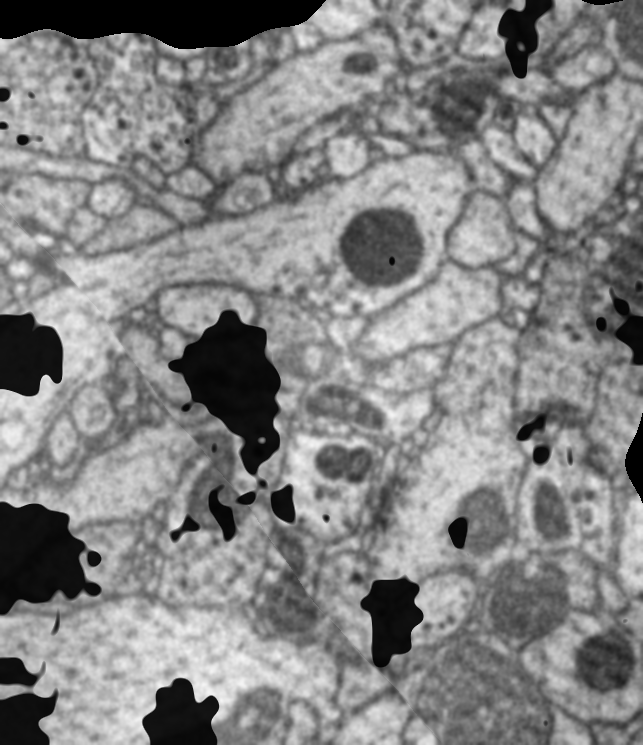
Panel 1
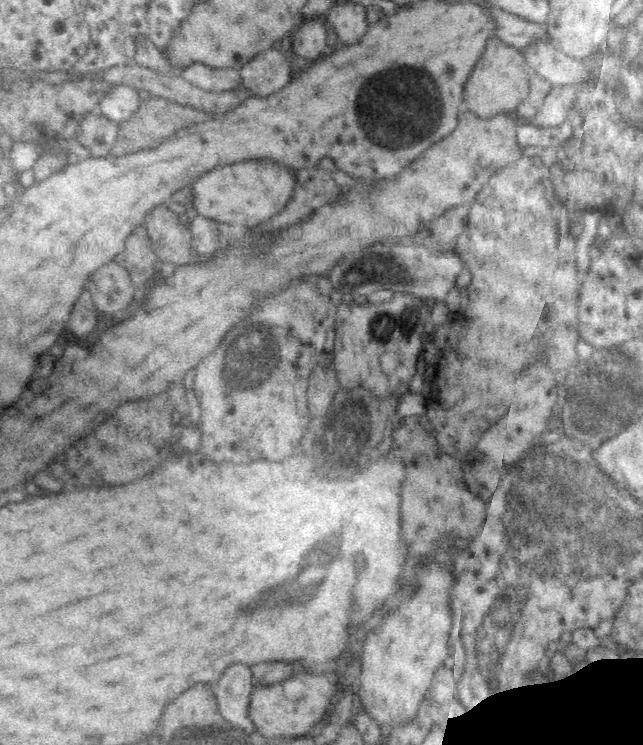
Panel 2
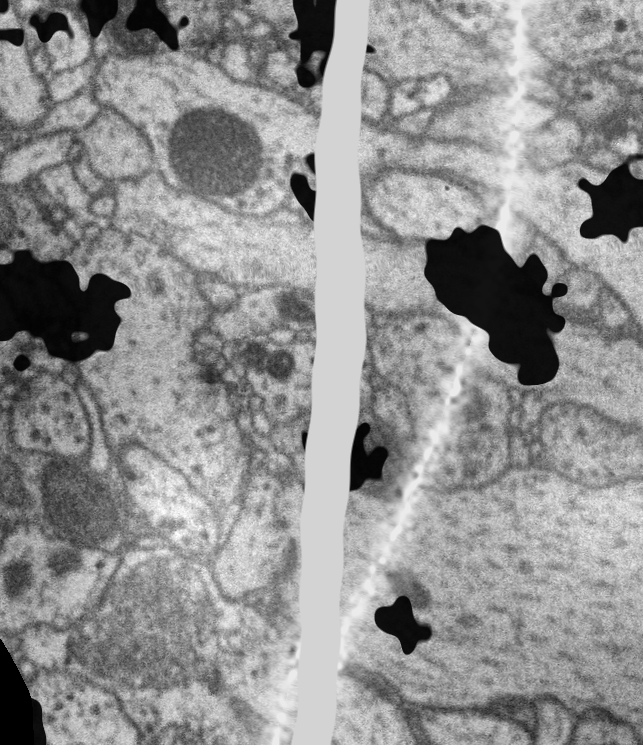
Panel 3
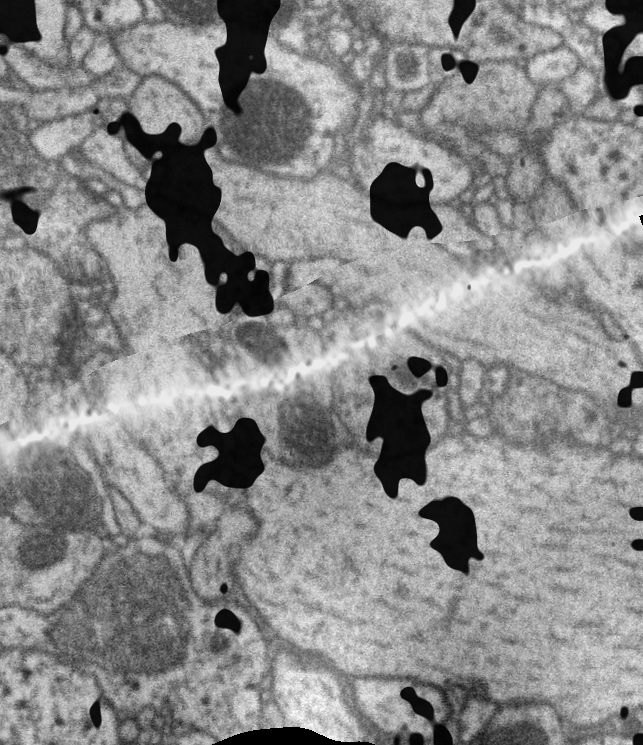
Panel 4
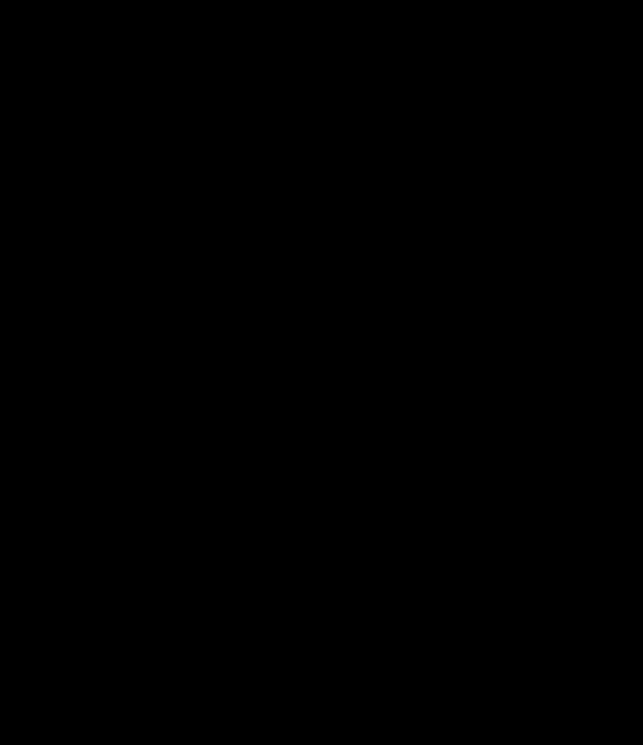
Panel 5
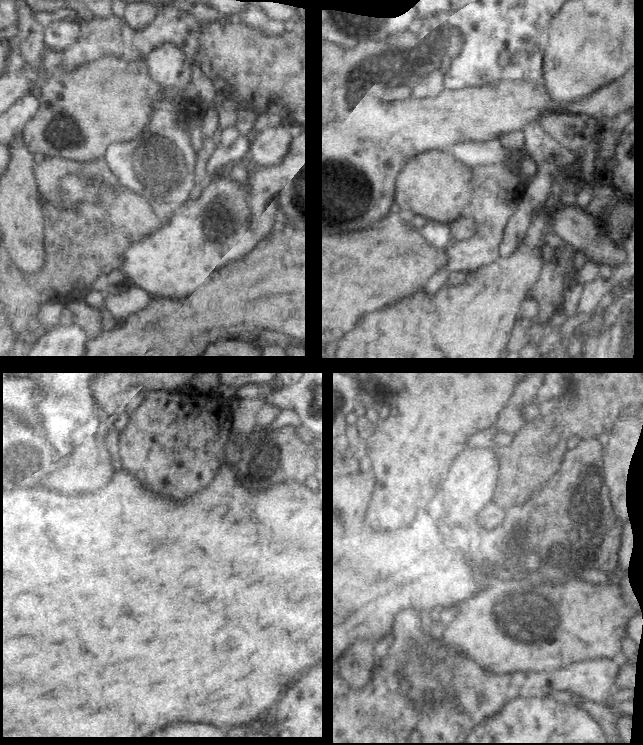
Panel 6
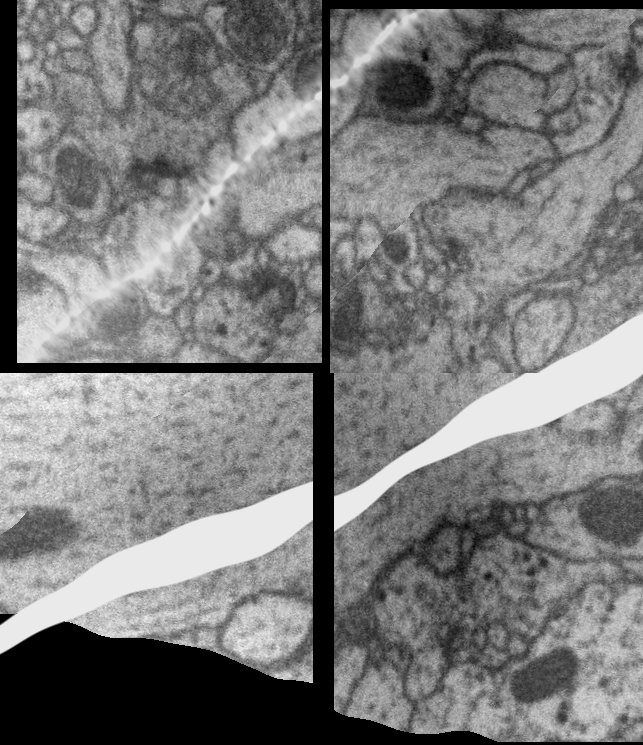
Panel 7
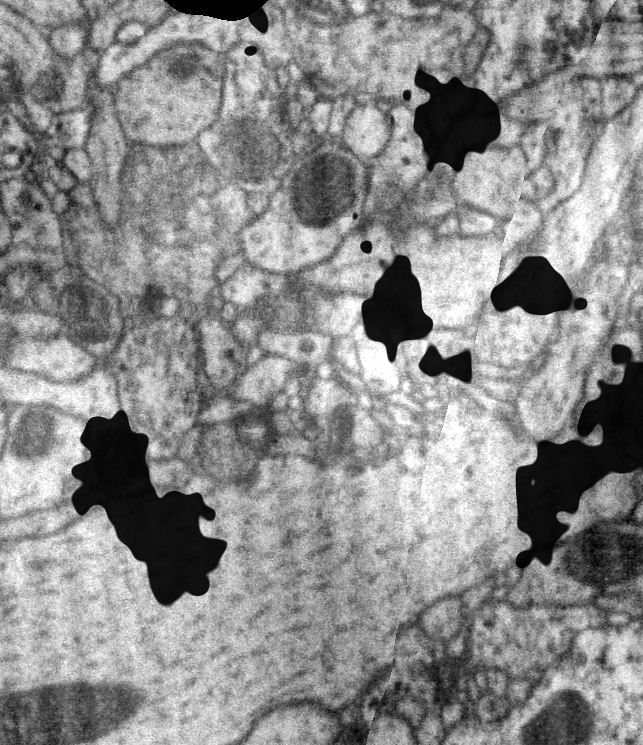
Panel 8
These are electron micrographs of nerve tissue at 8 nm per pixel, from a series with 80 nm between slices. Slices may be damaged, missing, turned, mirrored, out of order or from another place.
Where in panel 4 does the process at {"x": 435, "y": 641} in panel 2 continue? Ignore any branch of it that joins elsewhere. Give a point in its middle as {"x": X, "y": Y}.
{"x": 320, "y": 724}

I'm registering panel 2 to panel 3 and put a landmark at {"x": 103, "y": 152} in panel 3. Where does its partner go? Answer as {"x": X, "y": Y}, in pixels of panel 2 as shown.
{"x": 511, "y": 81}

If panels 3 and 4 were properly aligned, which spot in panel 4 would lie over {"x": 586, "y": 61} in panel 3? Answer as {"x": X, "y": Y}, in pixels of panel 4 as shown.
{"x": 599, "y": 14}

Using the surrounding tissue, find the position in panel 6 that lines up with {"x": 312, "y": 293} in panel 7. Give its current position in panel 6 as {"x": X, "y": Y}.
{"x": 247, "y": 420}

